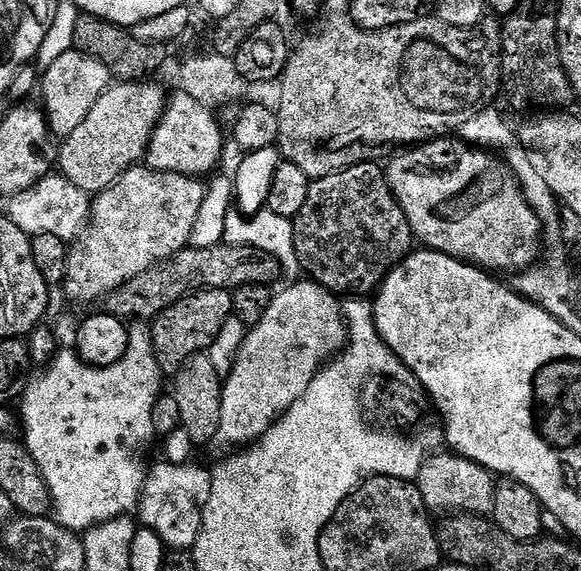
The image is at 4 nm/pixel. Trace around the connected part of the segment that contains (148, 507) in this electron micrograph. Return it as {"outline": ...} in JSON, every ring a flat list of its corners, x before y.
{"outline":[[159,461,148,470,141,488,137,517,140,524,155,531,166,548,176,552,192,550,202,527,202,511,210,499,212,474,196,463,171,464]]}

